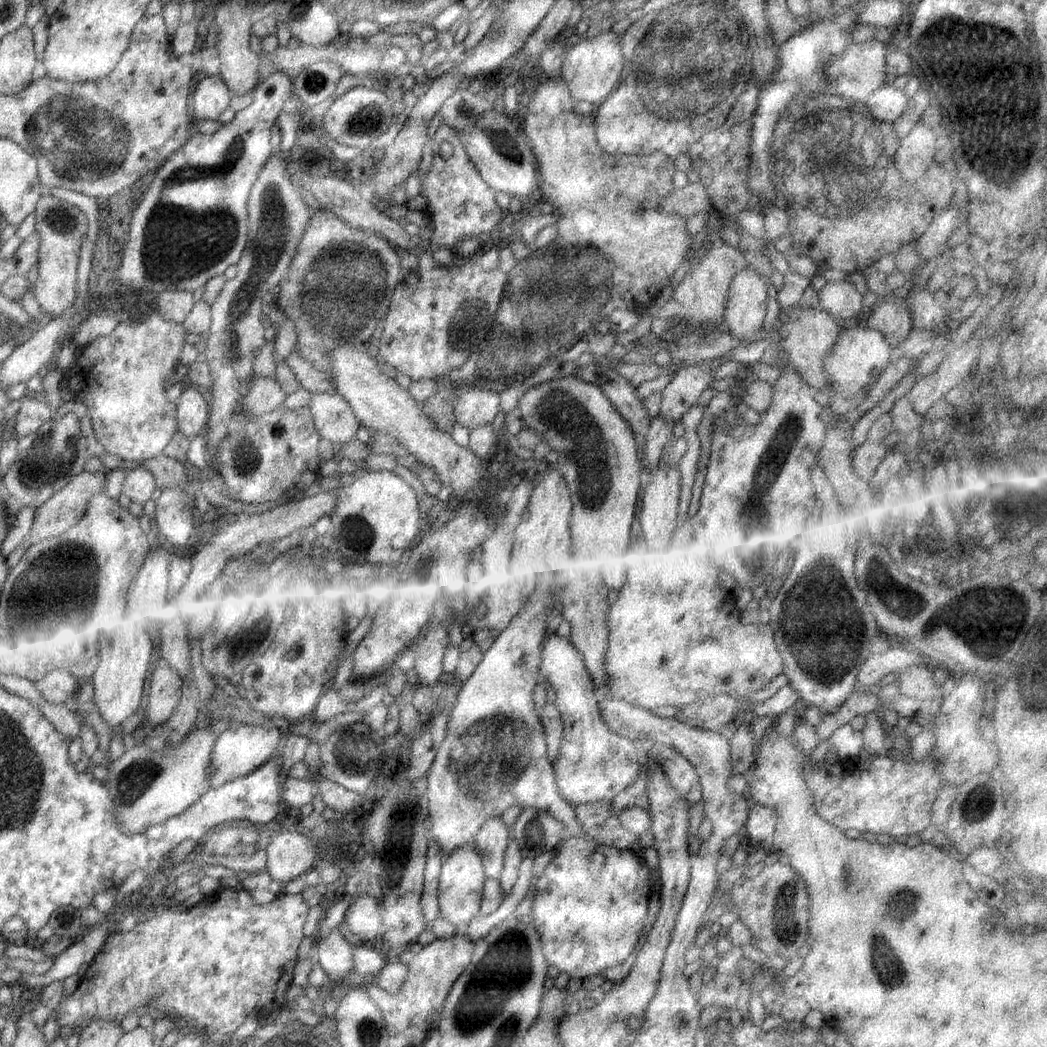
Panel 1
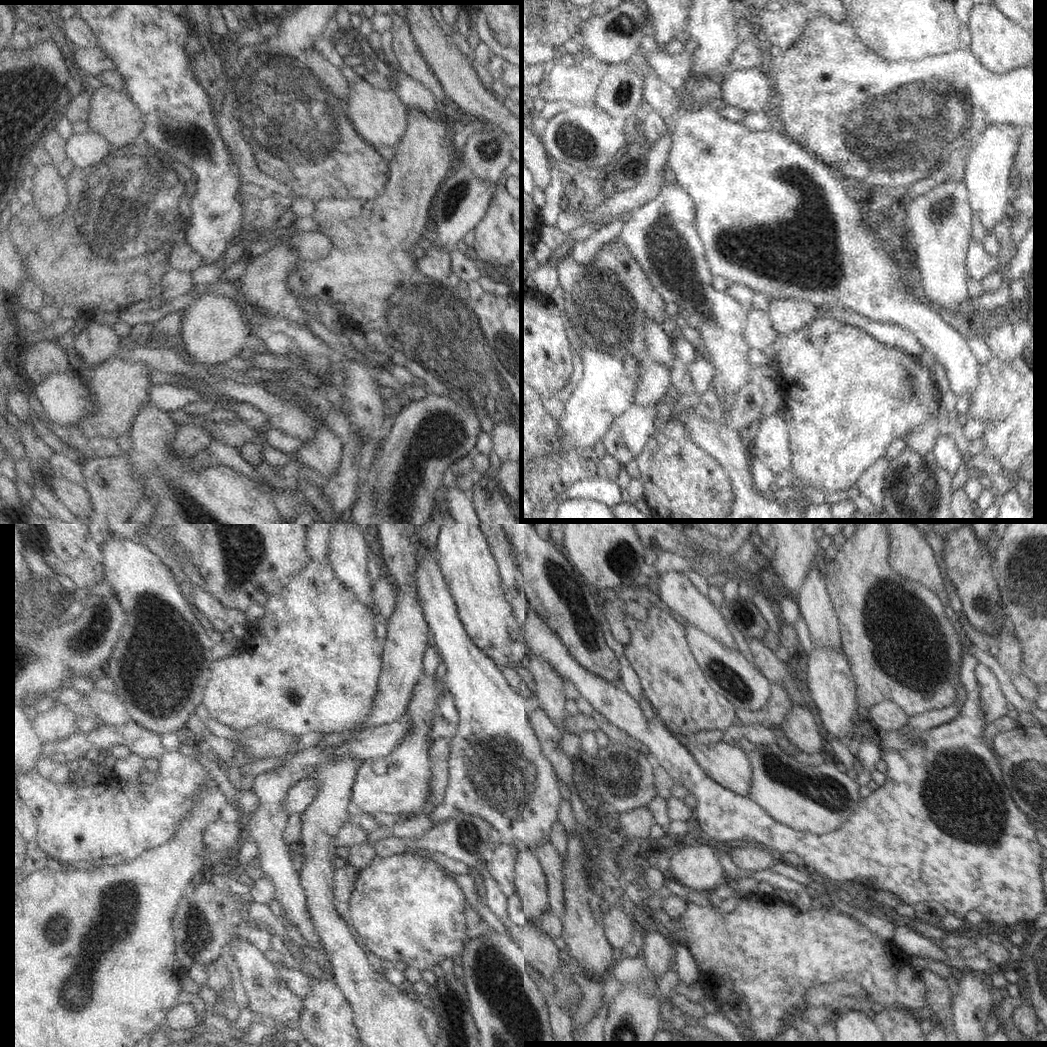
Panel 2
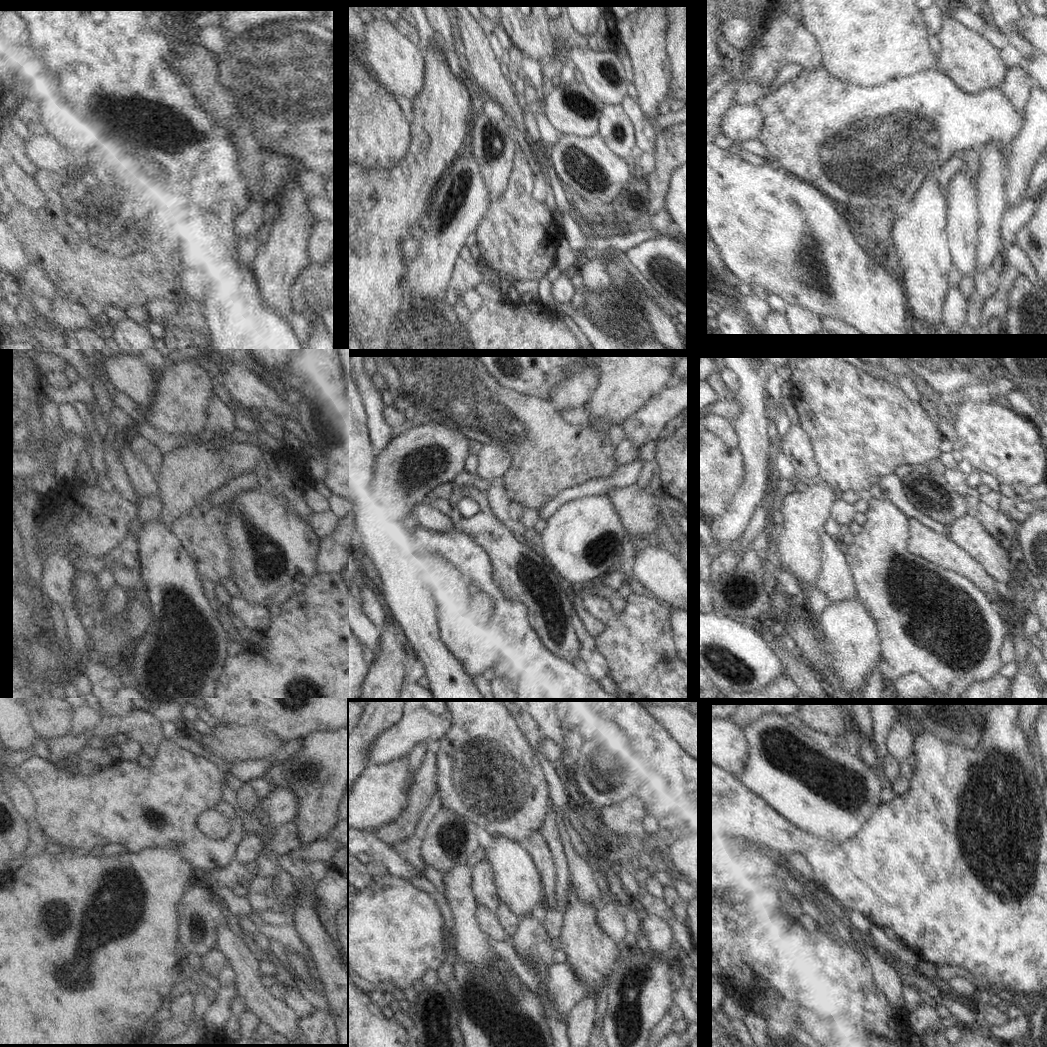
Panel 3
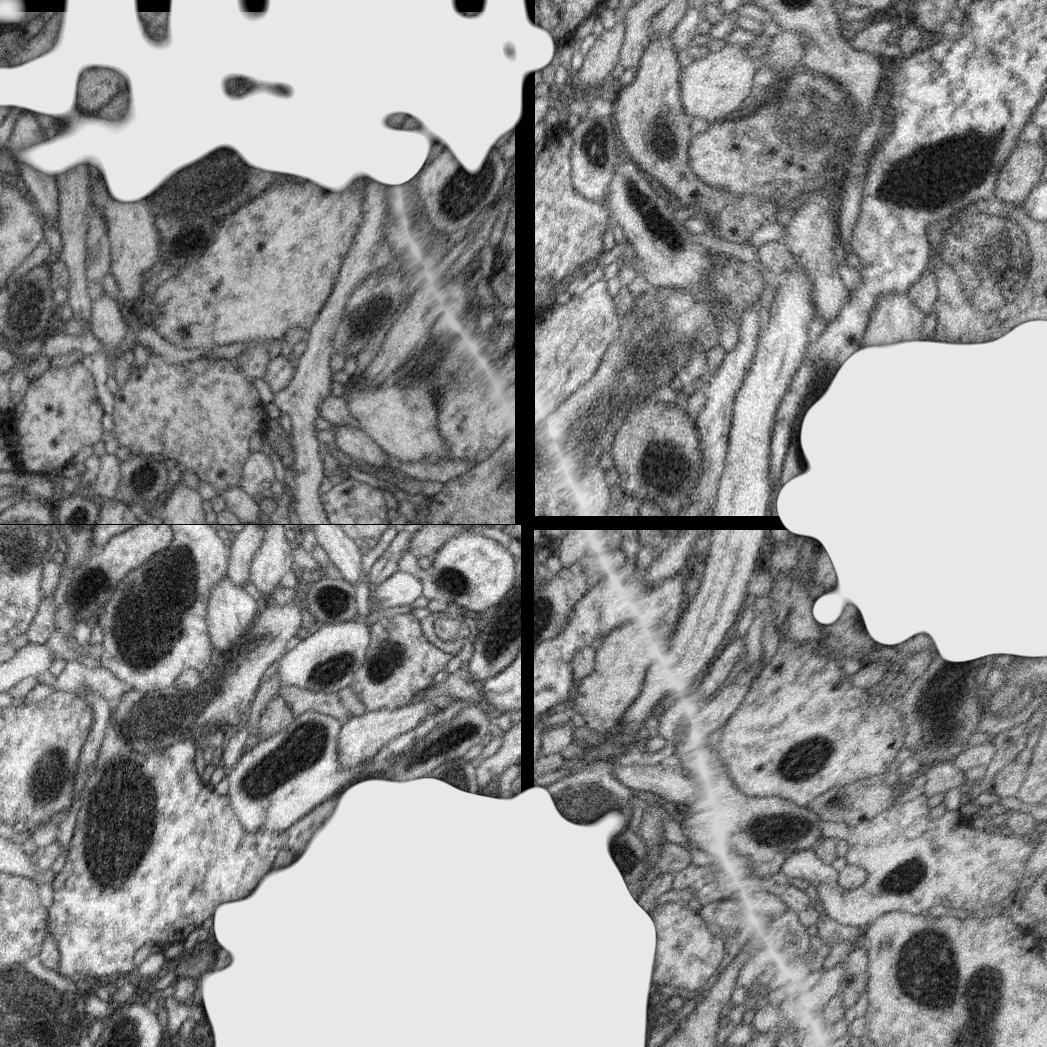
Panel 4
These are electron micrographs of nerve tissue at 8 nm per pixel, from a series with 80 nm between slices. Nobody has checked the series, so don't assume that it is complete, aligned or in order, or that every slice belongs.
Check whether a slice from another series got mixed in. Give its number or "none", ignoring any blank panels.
none

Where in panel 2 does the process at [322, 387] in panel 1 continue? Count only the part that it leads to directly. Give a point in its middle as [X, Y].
[655, 382]

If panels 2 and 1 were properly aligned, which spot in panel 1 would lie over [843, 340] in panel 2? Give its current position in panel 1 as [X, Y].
[138, 327]

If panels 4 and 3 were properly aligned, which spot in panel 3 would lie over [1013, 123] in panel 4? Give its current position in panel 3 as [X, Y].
[55, 75]

